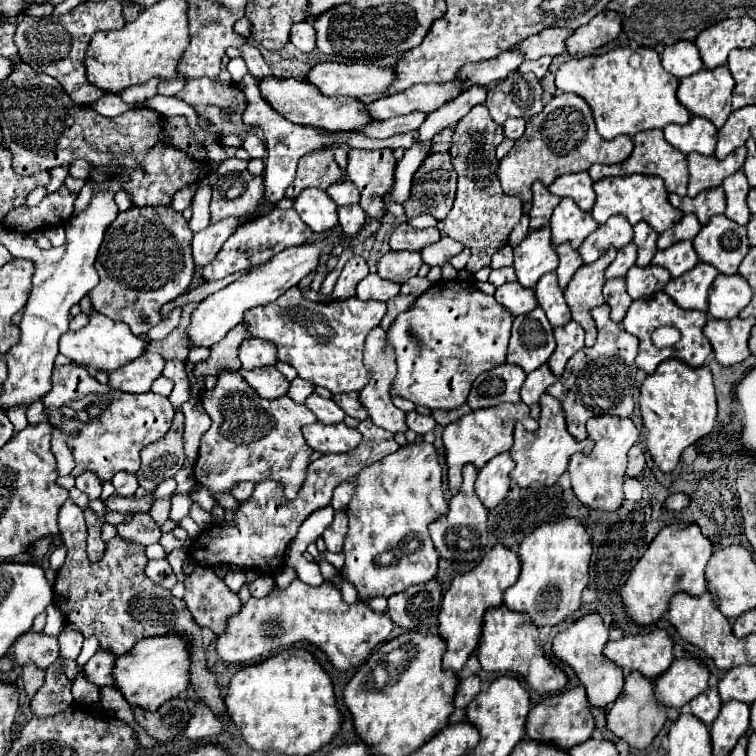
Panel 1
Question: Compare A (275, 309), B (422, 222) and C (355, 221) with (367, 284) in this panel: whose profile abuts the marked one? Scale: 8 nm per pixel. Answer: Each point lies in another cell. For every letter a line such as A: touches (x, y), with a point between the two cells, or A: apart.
A: touches (369, 300)
B: apart
C: apart

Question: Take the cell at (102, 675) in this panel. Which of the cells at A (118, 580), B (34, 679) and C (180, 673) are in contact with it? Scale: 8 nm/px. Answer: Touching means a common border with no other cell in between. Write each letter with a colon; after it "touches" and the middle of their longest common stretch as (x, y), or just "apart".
A: touches (108, 652)
B: apart
C: touches (111, 671)

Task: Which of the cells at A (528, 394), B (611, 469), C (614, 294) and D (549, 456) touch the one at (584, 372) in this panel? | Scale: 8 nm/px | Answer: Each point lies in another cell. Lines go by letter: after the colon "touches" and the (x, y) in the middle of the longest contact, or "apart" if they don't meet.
A: touches (551, 385)
B: touches (602, 415)
C: touches (609, 314)
D: touches (564, 418)

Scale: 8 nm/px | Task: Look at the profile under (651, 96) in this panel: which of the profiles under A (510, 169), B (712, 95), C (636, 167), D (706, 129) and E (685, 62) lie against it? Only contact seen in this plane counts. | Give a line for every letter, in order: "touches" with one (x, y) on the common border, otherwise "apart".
A: touches (593, 116)
B: touches (679, 100)
C: touches (647, 129)
D: touches (678, 123)
E: touches (666, 69)

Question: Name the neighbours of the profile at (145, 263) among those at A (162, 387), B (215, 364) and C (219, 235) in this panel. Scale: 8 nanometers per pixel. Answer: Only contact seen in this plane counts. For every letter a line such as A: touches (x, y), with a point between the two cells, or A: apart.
A: apart
B: apart
C: touches (191, 250)

